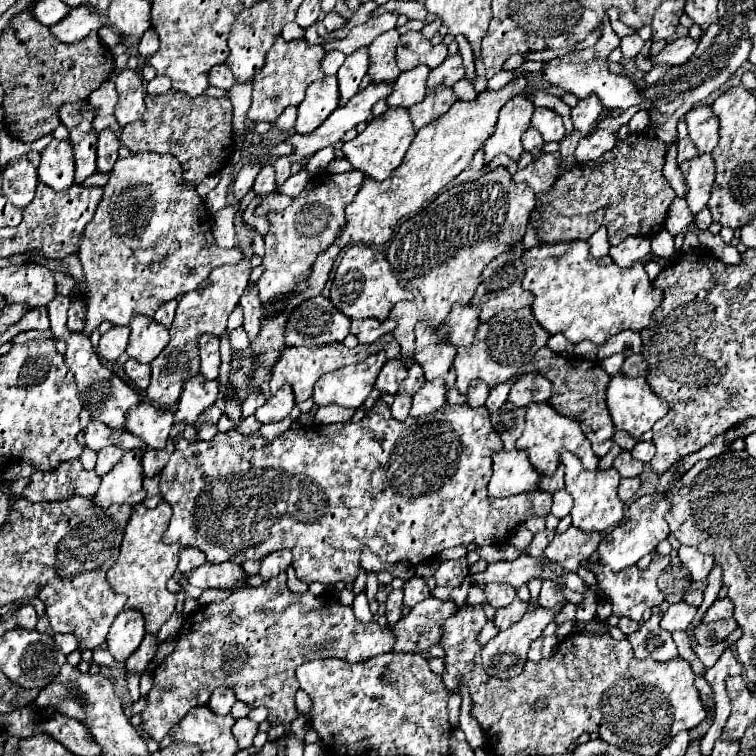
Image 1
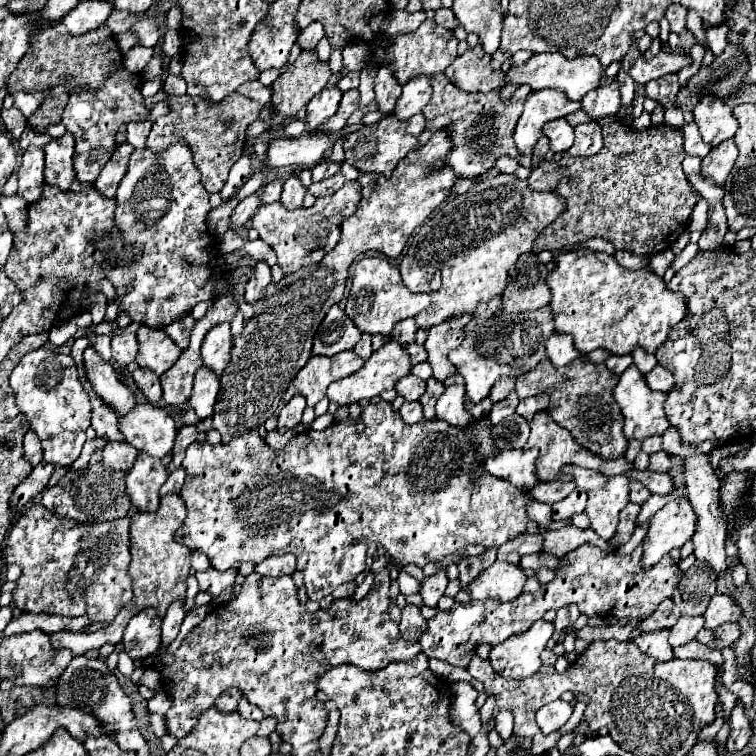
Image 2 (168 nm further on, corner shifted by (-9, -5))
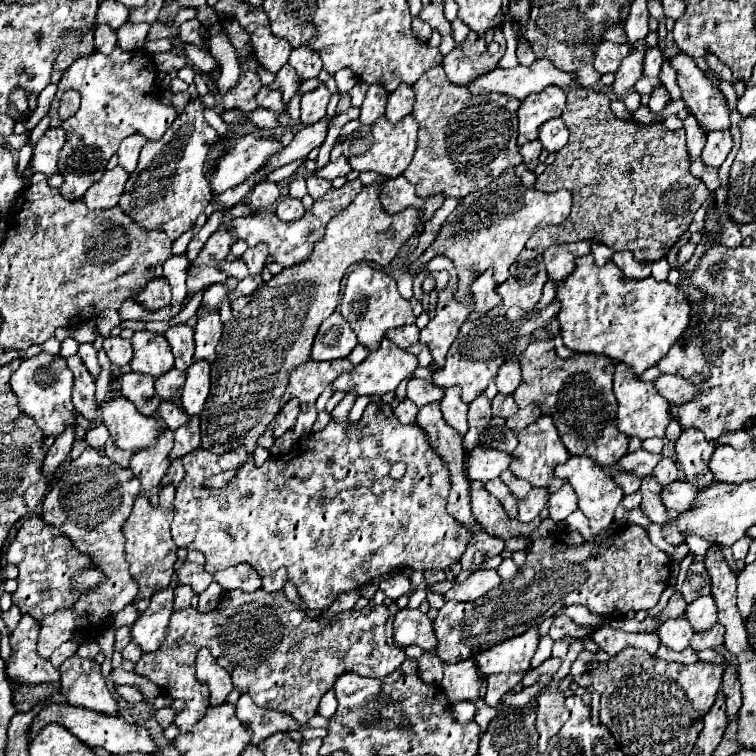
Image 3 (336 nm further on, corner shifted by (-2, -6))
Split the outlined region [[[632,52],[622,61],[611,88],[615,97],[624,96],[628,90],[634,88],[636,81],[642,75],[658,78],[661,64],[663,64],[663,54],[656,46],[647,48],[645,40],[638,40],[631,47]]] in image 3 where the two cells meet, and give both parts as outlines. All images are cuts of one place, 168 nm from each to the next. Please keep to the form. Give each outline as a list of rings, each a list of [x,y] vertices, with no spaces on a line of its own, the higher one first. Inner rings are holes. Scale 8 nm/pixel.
[[[638,40],[631,47],[632,52],[622,61],[618,72],[615,72],[615,78],[611,88],[615,97],[624,96],[628,90],[634,88],[636,81],[643,75],[643,56],[645,54],[645,40]]]
[[[656,46],[645,50],[643,56],[643,75],[652,78],[658,78],[661,64],[663,64],[663,54]]]

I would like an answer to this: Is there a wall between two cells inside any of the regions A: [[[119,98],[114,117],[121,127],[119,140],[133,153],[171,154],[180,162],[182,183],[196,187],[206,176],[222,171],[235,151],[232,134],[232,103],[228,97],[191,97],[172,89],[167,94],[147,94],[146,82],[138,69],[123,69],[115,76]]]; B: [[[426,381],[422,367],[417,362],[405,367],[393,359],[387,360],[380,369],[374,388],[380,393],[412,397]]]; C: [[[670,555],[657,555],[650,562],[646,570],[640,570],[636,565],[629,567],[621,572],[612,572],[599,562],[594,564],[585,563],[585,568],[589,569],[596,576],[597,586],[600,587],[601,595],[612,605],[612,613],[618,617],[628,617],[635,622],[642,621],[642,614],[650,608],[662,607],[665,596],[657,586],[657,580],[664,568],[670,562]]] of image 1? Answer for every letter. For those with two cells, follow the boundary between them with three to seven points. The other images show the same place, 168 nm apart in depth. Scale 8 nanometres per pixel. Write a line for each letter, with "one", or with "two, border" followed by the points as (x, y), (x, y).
A: two, border (147, 94), (144, 98), (145, 109), (143, 113), (134, 121), (120, 126)
B: two, border (407, 367), (406, 375), (396, 391), (397, 394)
C: one

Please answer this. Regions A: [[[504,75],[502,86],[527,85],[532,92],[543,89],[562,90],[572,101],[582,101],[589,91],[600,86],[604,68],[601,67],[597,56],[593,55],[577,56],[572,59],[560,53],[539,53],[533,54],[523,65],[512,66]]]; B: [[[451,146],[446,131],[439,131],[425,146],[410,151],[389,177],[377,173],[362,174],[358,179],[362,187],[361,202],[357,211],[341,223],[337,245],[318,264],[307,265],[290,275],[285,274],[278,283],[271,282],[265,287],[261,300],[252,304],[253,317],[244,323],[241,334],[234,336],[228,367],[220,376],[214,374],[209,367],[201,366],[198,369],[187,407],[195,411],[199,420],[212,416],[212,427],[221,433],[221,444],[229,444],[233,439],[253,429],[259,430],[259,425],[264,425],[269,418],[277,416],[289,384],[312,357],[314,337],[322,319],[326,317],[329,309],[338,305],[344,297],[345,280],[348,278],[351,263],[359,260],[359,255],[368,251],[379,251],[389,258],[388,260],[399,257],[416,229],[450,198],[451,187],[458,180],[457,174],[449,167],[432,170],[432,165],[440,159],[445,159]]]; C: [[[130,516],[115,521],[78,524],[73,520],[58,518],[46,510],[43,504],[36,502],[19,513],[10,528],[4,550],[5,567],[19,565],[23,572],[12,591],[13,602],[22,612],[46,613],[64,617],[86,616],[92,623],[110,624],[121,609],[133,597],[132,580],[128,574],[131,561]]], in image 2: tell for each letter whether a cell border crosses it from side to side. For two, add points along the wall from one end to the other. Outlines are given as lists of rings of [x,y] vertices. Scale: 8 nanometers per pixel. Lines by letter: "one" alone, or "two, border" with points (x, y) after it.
A: one
B: two, border (220, 376), (219, 389), (213, 405), (212, 415)
C: one

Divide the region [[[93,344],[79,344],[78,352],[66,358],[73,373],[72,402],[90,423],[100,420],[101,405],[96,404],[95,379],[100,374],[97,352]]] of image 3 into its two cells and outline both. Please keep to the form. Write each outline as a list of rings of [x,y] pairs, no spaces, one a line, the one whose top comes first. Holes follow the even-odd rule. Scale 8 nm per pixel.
[[[92,343],[79,344],[77,354],[86,366],[87,372],[90,372],[90,375],[96,379],[98,378],[98,374],[100,374],[101,366],[98,363],[97,352],[92,345]]]
[[[77,353],[66,358],[66,363],[73,373],[72,402],[76,411],[93,424],[100,420],[101,413],[101,405],[96,404],[95,378],[87,372]]]

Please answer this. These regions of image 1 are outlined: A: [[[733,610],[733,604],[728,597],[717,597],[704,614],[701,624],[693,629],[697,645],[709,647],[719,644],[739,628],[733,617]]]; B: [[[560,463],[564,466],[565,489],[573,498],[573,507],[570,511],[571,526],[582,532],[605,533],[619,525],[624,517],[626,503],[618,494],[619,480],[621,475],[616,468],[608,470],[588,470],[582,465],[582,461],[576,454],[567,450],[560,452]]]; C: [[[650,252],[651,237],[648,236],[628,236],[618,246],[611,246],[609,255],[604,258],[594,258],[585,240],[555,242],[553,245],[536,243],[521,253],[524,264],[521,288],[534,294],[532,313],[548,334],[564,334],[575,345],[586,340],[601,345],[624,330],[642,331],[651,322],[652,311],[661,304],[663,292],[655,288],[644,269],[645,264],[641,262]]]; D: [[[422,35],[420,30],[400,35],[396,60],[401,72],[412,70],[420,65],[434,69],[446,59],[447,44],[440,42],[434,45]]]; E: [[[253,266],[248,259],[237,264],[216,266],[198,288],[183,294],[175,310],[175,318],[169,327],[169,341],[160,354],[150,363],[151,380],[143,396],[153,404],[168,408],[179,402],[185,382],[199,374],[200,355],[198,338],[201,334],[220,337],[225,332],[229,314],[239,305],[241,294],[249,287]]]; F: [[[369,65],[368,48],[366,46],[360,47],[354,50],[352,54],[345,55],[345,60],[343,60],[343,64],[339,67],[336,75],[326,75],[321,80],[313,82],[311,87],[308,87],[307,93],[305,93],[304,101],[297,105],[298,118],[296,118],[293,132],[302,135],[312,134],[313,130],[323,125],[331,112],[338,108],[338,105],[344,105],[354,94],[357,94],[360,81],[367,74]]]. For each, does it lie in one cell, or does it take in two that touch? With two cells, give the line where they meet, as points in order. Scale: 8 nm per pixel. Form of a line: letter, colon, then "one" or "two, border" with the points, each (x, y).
A: two, border (733, 617), (717, 619), (702, 622)
B: one
C: two, border (608, 255), (620, 266), (627, 266), (636, 260), (640, 261)
D: one
E: one
F: two, border (336, 75), (338, 90), (339, 104)

